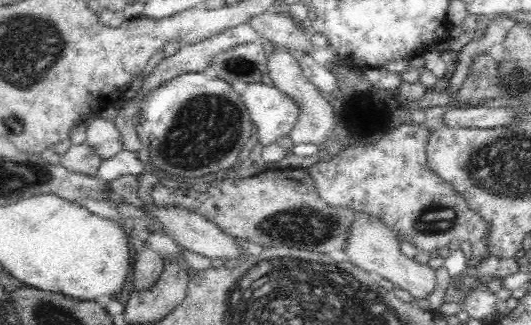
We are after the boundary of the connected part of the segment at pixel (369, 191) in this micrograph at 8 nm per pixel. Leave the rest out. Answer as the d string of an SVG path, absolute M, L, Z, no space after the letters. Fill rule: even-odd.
M405 124L391 129L379 141L370 144L355 143L345 146L345 149L337 154L331 154L325 162L319 162L307 168L309 175L315 181L315 187L323 201L333 207L351 207L355 216L369 213L381 219L389 230L395 233L398 242L402 239L411 242L418 252L433 252L441 250L453 242L466 244L467 253L477 260L486 259L489 256L489 247L485 234L489 234L489 223L469 208L466 200L455 190L451 183L445 182L435 174L428 165L427 141L431 132L424 125Z

